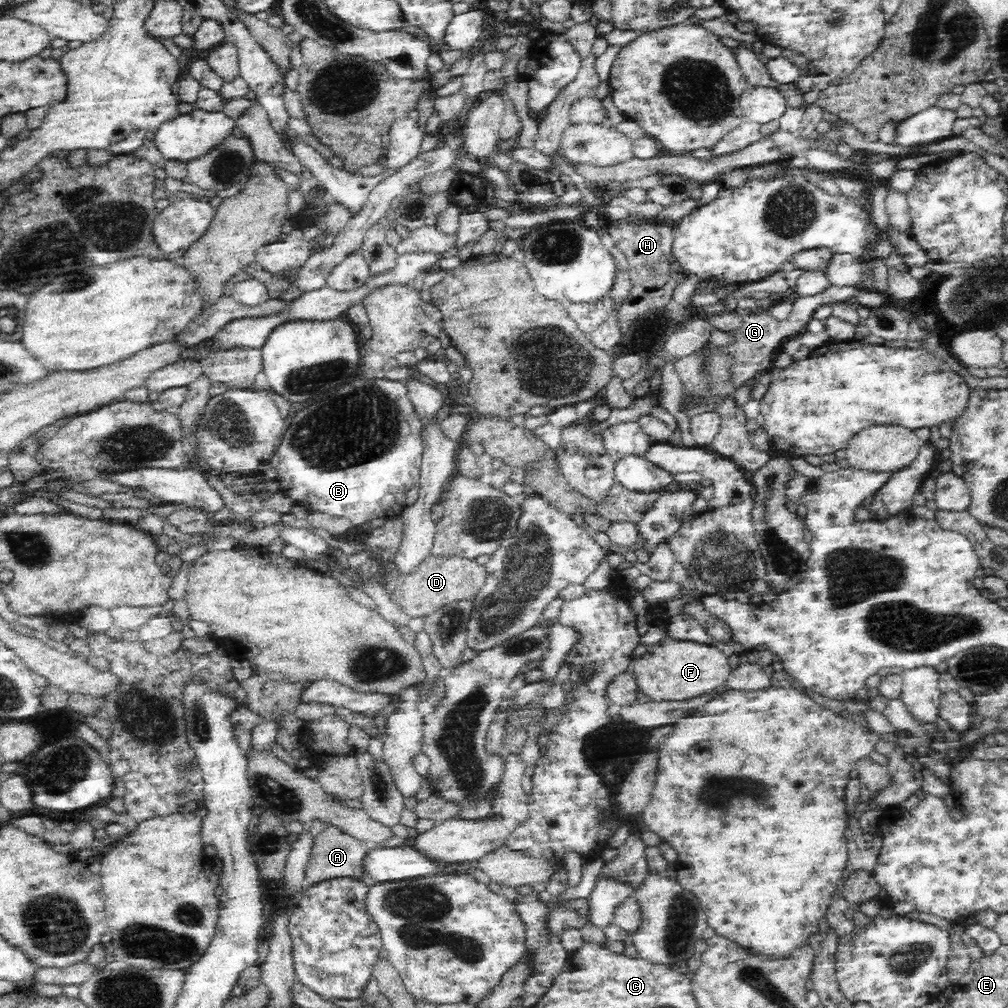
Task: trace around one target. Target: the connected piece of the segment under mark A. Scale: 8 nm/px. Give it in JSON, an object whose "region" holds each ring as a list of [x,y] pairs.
{"region":[[[328,823],[328,828],[320,832],[313,840],[312,854],[305,868],[305,878],[308,886],[316,885],[316,882],[322,880],[331,880],[332,878],[352,878],[357,882],[367,881],[363,875],[364,858],[370,850],[374,850],[375,843],[362,842],[355,836],[344,832],[341,828]]]}

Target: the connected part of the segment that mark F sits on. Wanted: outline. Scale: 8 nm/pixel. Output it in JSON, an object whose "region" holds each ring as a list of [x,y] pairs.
{"region":[[[666,635],[658,643],[648,646],[644,656],[635,658],[626,674],[610,682],[607,696],[614,709],[632,706],[636,702],[638,690],[650,701],[690,700],[727,685],[731,672],[728,656],[719,648],[697,642],[679,641]]]}

